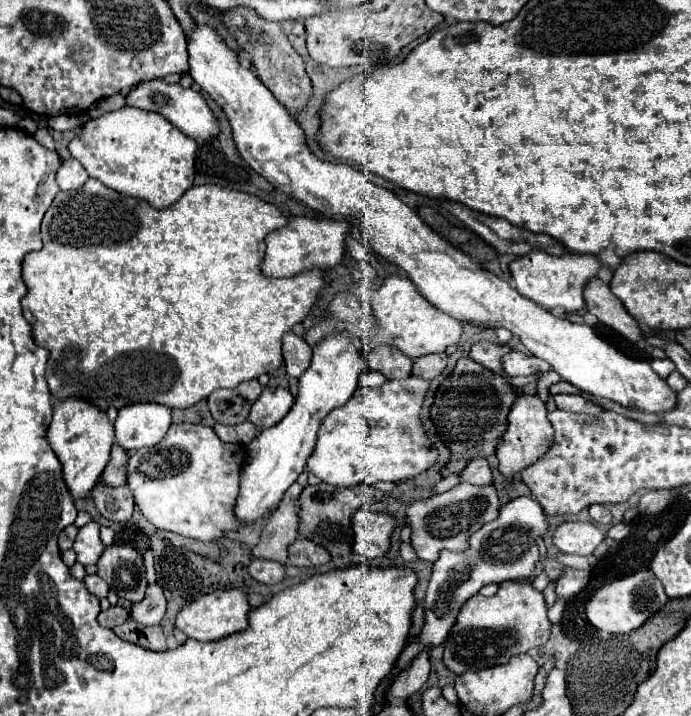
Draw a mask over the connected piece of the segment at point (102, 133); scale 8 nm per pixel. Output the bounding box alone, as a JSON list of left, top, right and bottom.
[68,106,198,208]

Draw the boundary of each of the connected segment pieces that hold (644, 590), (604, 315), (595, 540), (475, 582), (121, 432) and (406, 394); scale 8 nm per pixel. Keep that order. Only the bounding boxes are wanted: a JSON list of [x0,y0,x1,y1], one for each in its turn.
[[586,570,668,634],[584,276,642,342],[552,522,606,556],[400,496,548,670],[114,402,172,450],[308,376,438,486]]

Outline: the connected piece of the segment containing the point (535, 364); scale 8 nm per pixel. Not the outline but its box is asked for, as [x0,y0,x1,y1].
[502,350,550,376]

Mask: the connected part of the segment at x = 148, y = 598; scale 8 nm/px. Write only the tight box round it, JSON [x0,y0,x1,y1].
[132,584,166,626]

